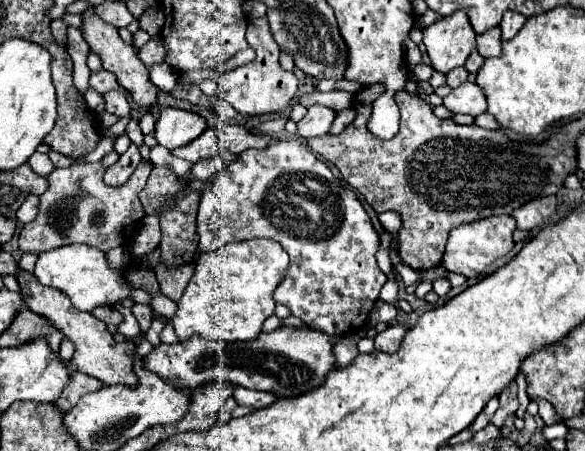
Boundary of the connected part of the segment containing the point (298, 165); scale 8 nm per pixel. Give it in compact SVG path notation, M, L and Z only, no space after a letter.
M301 137L279 141L267 149L243 151L219 175L213 187L203 193L197 215L197 233L199 249L207 253L217 251L227 243L253 237L279 241L289 253L291 263L285 279L275 289L273 299L289 307L291 315L299 317L307 327L325 335L341 335L349 329L361 327L387 281L375 261L379 233L375 231L371 217L357 199L355 191L349 185L339 183L327 163L317 159L317 155L303 145Z

